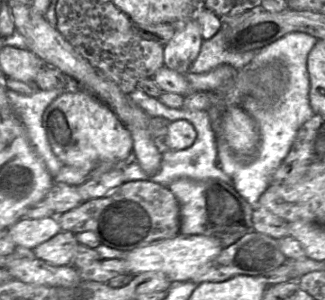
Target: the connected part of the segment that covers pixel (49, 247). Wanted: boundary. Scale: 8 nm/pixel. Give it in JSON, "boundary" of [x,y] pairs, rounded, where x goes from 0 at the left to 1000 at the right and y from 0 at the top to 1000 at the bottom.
{"boundary":[[[188,770],[185,777],[157,790],[151,800],[111,820],[98,837],[77,840],[95,840],[95,847],[111,860],[126,863],[160,883],[206,887],[222,880],[222,857],[240,813],[243,807],[234,793],[234,780],[215,770]]]}

